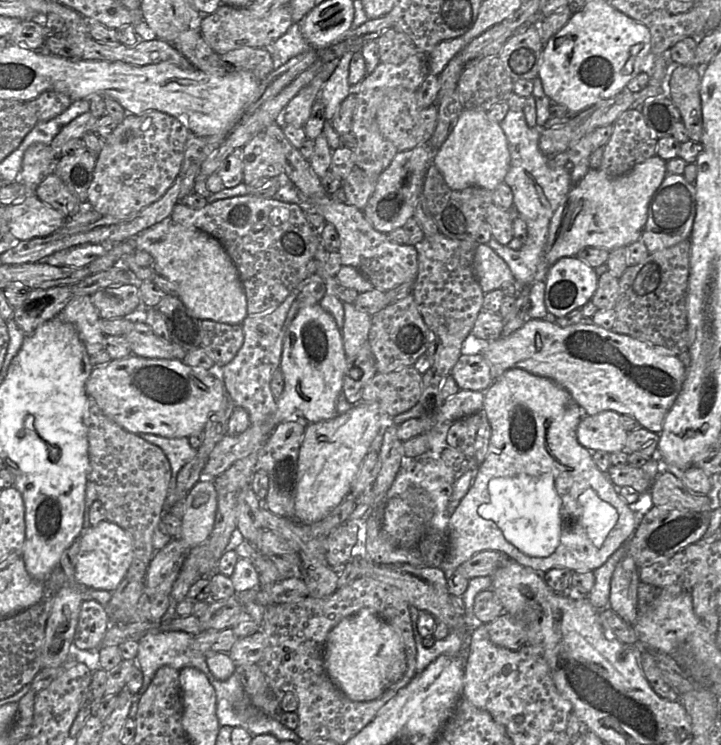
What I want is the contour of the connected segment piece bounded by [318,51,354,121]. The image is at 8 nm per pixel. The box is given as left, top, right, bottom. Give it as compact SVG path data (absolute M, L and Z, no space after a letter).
M348 51L323 86L319 97L325 106L327 121L332 121L345 98L354 91L349 83L350 62L354 52Z

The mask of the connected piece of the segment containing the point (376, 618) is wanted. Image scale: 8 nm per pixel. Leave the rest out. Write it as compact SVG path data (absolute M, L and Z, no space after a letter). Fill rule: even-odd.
M372 609L342 619L328 634L324 649L326 673L340 691L356 702L378 698L406 670L406 655L396 630Z

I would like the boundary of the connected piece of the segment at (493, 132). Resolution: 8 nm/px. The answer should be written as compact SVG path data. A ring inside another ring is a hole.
M467 108L460 114L445 142L435 150L432 163L438 167L447 185L453 190L479 186L494 191L504 182L509 168L507 138L500 123L492 120L487 111Z

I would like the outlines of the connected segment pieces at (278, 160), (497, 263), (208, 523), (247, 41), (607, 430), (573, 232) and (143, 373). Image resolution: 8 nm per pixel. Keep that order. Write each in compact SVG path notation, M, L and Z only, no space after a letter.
M265 131L255 135L243 147L244 152L244 170L243 182L247 185L253 183L259 178L271 178L285 175L286 156L281 143Z
M478 244L473 268L484 293L501 288L503 283L515 282L507 263L488 244Z
M214 480L197 482L185 496L185 504L179 538L194 548L209 540L214 528L218 506Z
M221 4L212 14L203 15L200 31L209 46L222 55L249 46L270 47L287 32L293 23L289 5L280 7L266 17L258 18L247 7L238 8Z
M605 410L585 415L576 430L579 443L589 451L602 450L609 454L626 449L628 432L622 425L621 415Z
M658 155L636 164L621 176L611 176L599 168L591 169L567 194L565 200L553 214L544 249L545 261L552 265L563 257L576 256L586 247L604 248L607 251L627 247L640 239L648 217L651 197L667 174L666 162Z
M134 354L95 366L86 381L85 390L96 400L101 411L126 431L165 438L190 437L204 431L208 419L221 408L226 397L224 383L216 369L193 368L179 359L144 358Z

